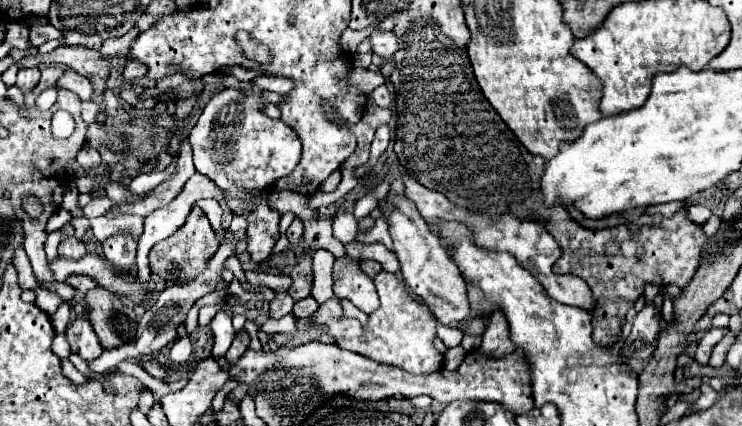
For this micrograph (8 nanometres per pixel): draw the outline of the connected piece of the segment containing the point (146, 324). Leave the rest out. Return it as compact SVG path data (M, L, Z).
M235 214L235 216L233 216L233 222L231 222L231 226L229 226L229 230L231 230L233 236L231 236L225 244L219 246L217 254L207 262L207 266L205 266L205 270L203 270L201 276L193 278L193 282L187 282L187 284L171 284L171 286L167 286L167 288L159 294L159 298L145 310L145 314L143 314L141 320L139 320L137 338L135 338L135 342L133 342L131 346L121 348L121 350L103 352L103 354L105 354L105 356L103 356L105 362L109 362L109 364L107 364L109 368L117 366L121 360L131 360L131 358L139 358L139 356L147 356L147 354L161 352L161 350L165 350L167 346L171 346L171 344L177 340L177 326L185 322L189 308L191 308L201 296L209 294L209 292L213 290L213 286L217 286L217 282L221 280L221 272L225 270L225 266L223 266L225 258L229 258L229 256L235 254L235 242L245 236L245 230L247 230L245 216L243 216L243 214Z

